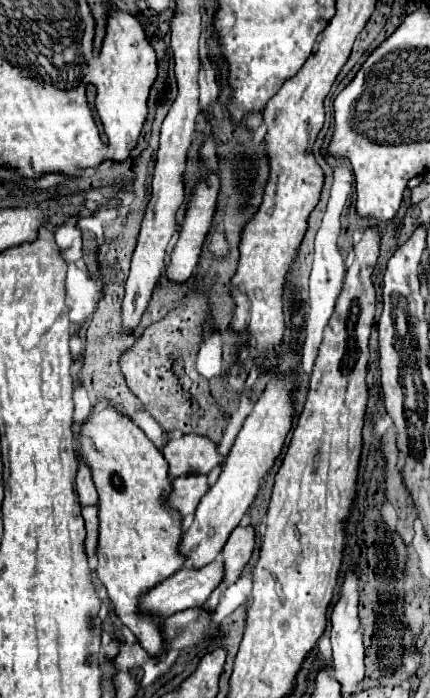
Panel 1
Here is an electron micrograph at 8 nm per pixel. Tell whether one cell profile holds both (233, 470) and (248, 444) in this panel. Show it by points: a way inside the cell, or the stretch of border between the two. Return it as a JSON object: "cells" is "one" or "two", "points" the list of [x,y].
{"cells":"one","points":[[248,462]]}

